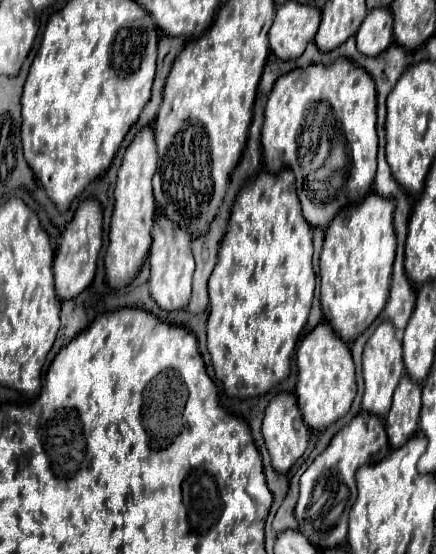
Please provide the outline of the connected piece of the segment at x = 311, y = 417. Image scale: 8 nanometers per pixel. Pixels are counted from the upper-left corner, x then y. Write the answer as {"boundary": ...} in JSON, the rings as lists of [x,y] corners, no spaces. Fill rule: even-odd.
{"boundary":[[[327,322],[317,324],[299,342],[299,348],[297,348],[295,396],[297,396],[297,404],[305,424],[315,430],[325,430],[327,426],[331,426],[333,422],[337,422],[341,416],[347,414],[355,394],[357,394],[355,366],[353,366],[347,344],[333,332],[333,328]]]}

